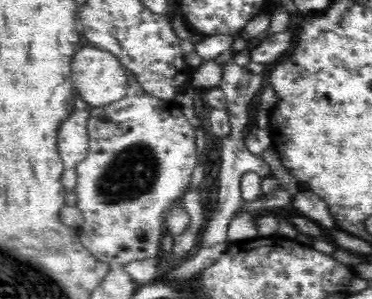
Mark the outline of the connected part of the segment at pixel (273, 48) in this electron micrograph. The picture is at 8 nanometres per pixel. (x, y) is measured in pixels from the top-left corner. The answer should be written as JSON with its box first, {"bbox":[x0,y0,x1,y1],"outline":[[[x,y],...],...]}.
{"bbox":[249,28,295,64],"outline":[[[291,28],[284,32],[268,34],[258,45],[249,49],[252,62],[268,64],[282,58],[295,43],[295,33]]]}

